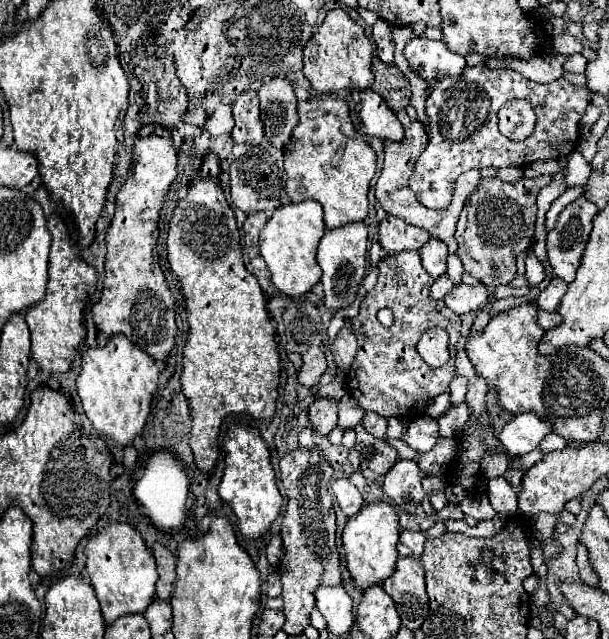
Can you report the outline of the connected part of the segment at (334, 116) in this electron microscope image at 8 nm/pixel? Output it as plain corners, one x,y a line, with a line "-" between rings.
336,95
298,101
298,117
300,123
284,147
284,169
288,173
286,193
290,201
302,203
314,199
322,203
328,229
364,221
368,215
368,187
376,173
376,153
358,137
346,101

